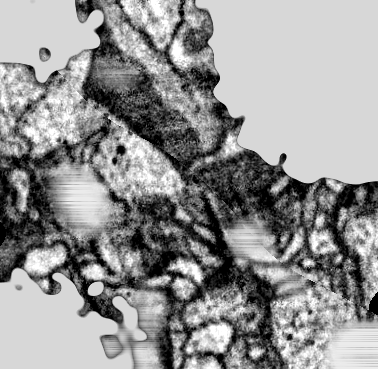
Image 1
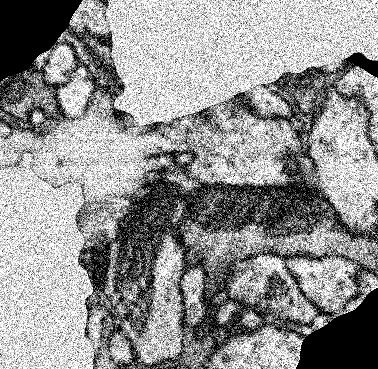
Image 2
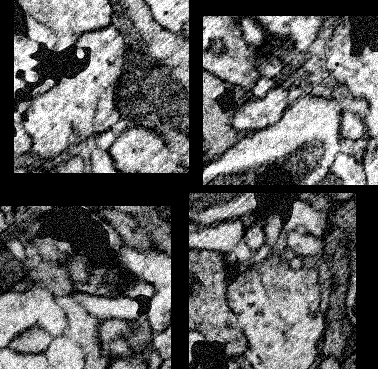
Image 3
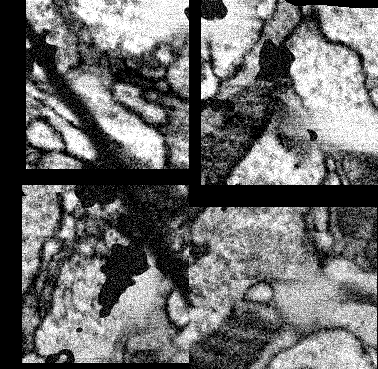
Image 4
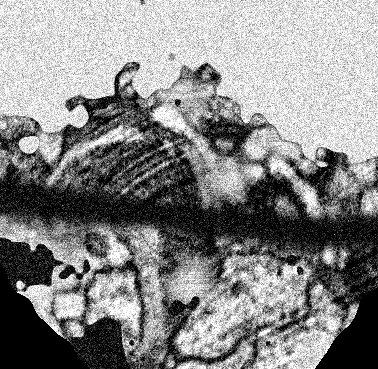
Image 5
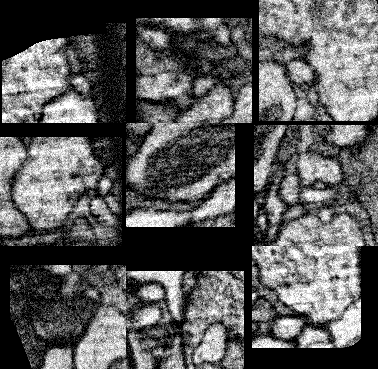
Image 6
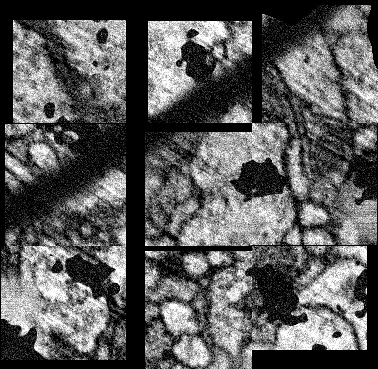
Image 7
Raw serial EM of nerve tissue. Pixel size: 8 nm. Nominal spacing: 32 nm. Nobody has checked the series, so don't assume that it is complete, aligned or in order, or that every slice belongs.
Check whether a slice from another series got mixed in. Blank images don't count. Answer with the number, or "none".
none

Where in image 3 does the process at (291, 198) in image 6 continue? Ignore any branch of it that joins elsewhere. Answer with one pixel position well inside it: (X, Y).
(275, 226)

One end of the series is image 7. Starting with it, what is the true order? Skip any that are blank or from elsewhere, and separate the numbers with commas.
7, 4, 2, 1, 5, 3, 6

